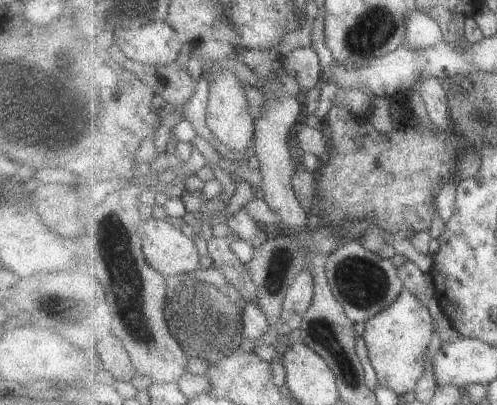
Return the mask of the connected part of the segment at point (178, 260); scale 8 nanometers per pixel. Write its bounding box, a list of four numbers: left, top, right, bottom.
[141,219,201,277]

